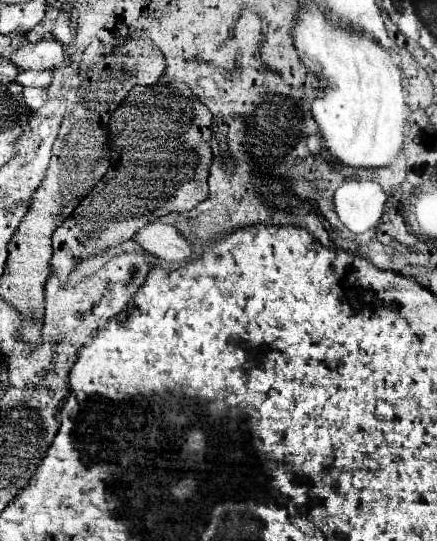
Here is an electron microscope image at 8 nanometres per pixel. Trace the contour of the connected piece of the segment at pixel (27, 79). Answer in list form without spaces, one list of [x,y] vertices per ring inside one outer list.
[[[20,71],[16,81],[22,87],[46,87],[52,81],[52,71]]]

